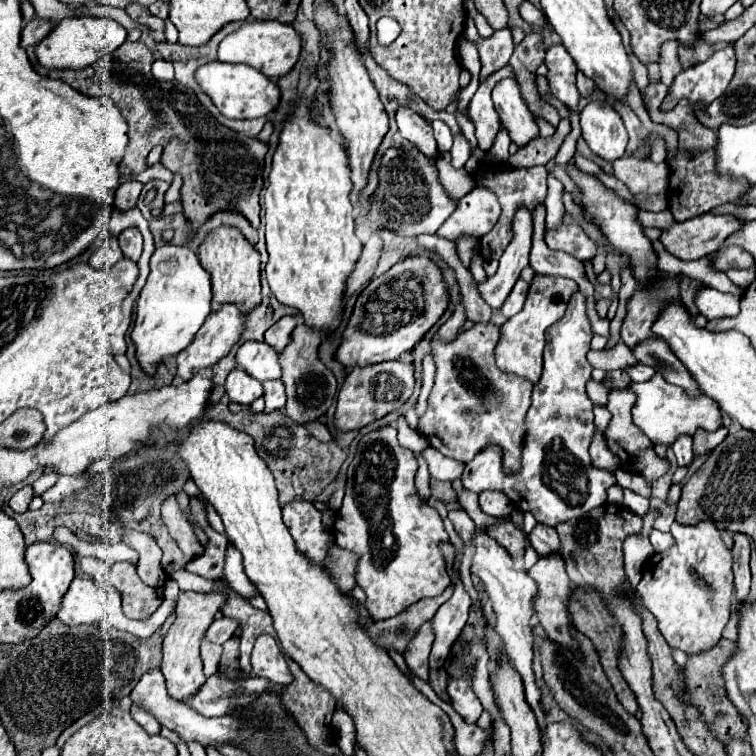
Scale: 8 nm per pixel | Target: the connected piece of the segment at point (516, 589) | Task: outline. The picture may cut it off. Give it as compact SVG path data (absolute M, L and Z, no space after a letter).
M476 534L474 536L474 562L472 562L472 574L480 576L486 588L486 594L494 606L496 612L496 632L500 634L502 642L504 642L504 652L510 658L514 670L520 674L522 684L524 684L524 692L526 692L526 702L530 704L530 708L536 714L538 726L540 730L546 728L546 714L540 706L540 688L536 686L536 678L534 678L534 670L532 670L532 656L534 656L534 636L532 636L532 618L536 616L534 610L534 598L536 598L536 582L528 576L526 570L516 568L514 560L510 558L510 554L496 542L492 540L488 534Z

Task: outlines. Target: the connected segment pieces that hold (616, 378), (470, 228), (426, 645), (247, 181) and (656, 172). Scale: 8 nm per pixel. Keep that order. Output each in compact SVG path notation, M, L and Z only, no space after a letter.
M613 370L609 371L608 378L603 384L611 391L614 388L622 389L628 387L631 382L627 373L621 370Z
M476 186L458 202L454 214L442 224L436 234L452 242L456 242L462 234L482 236L494 228L500 212L502 210L494 192L486 186Z
M426 622L424 626L420 626L416 638L406 646L406 652L402 654L404 660L406 660L406 666L410 668L410 672L414 676L418 676L420 680L428 678L428 656L430 656L432 642L434 642L432 624Z
M124 42L124 46L120 46L116 52L104 56L102 60L98 60L96 64L82 68L82 70L50 70L48 76L50 78L60 78L66 84L70 84L72 88L76 88L78 92L86 94L86 96L100 96L106 94L110 96L116 106L120 106L122 114L128 118L130 124L130 132L128 132L128 150L124 156L124 162L120 164L122 174L140 174L148 168L146 164L146 156L150 152L150 148L154 148L156 144L164 146L164 154L162 154L162 164L164 168L168 168L170 172L176 172L184 178L184 186L182 186L182 204L184 204L184 216L192 222L194 230L200 228L210 216L214 216L216 212L222 210L232 210L232 212L240 212L254 228L260 226L260 190L264 186L264 158L268 152L268 142L262 142L258 138L248 138L242 136L226 126L222 126L196 98L194 90L178 84L176 80L170 82L162 82L156 80L152 76L152 50L140 42Z
M622 156L614 162L614 176L622 180L632 194L664 194L668 188L668 166L654 164L650 158L640 160Z

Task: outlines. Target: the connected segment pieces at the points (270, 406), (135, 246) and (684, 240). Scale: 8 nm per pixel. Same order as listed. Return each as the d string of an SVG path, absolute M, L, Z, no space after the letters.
M268 380L268 382L264 382L264 402L266 402L264 412L284 410L286 394L284 394L284 384L280 380Z
M128 228L118 236L118 244L124 252L124 256L132 262L138 262L142 254L142 234L136 228Z
M700 214L684 222L676 222L662 230L660 242L680 260L700 260L720 248L724 240L738 230L740 222L732 214Z

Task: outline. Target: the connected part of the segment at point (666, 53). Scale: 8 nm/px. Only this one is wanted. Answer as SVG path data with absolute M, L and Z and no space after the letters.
M666 42L662 46L662 58L660 58L660 72L662 72L662 82L670 88L674 78L680 74L682 66L678 60L678 44L676 42Z

